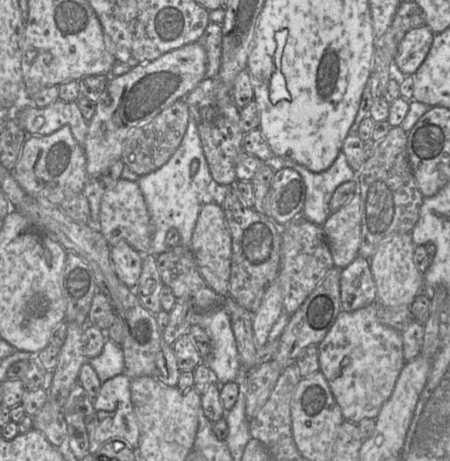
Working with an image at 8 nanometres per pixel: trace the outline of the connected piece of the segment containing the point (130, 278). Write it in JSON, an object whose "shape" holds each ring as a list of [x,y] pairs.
{"shape":[[[126,243],[111,247],[111,259],[119,280],[130,289],[138,284],[144,254],[133,249]]]}

